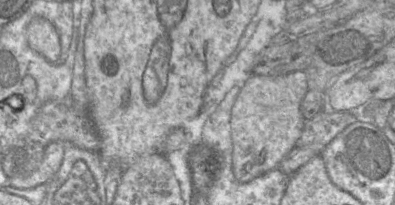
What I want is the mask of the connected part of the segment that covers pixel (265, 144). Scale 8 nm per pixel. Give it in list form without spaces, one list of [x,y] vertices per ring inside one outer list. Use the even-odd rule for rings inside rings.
[[[304,71],[275,76],[251,75],[247,79],[233,104],[230,119],[232,171],[238,182],[249,182],[275,169],[295,148],[305,123],[300,103],[308,91]]]

